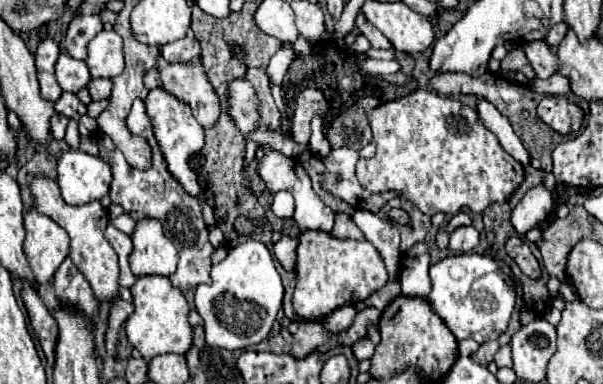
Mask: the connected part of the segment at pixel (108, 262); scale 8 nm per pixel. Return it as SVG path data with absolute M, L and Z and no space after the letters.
M39 176L31 182L31 192L35 196L35 208L41 214L53 218L61 228L67 230L67 234L71 238L69 258L73 260L73 264L81 270L81 274L91 284L95 298L99 302L103 302L103 300L113 302L119 296L119 262L117 262L117 252L113 250L113 246L103 236L103 230L109 224L107 210L99 202L89 202L83 206L67 204L59 194L57 182L43 178L43 176Z

